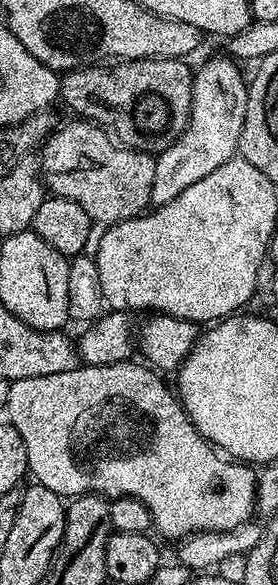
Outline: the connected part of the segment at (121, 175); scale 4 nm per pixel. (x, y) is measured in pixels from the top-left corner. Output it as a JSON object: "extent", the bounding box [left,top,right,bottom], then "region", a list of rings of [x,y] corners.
{"extent":[39,119,155,227],"region":[[[73,119],[70,125],[64,125],[46,140],[39,153],[39,172],[46,190],[54,197],[66,197],[79,203],[79,207],[87,211],[94,223],[101,224],[102,221],[105,227],[140,217],[146,212],[151,205],[151,183],[155,183],[154,158],[147,153],[136,153],[133,149],[119,147],[106,130],[88,119]]]}

